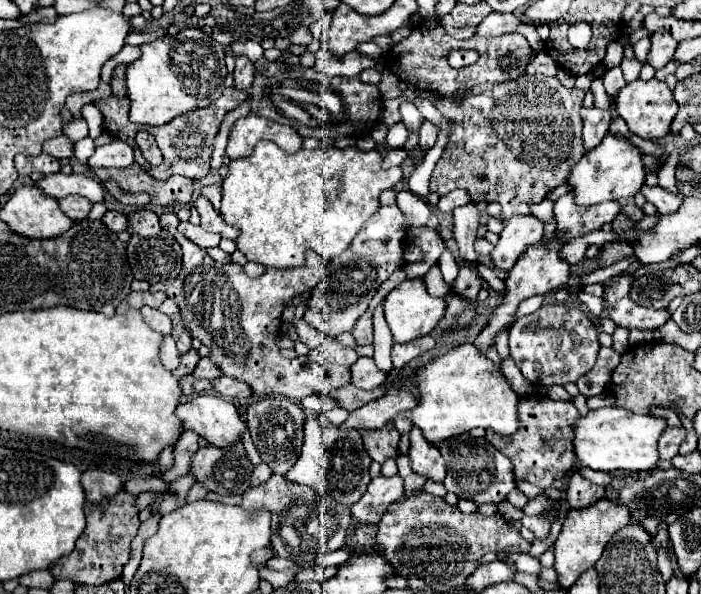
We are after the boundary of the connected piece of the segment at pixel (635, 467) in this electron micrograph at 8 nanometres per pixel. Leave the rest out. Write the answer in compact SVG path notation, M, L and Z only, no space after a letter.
M602 407L580 417L574 425L574 453L582 465L598 471L648 471L656 467L658 439L666 429L666 419L652 415L638 415L624 407Z

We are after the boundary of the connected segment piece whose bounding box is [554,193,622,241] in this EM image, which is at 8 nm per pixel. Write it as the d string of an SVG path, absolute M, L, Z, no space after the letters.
M572 193L562 195L554 203L554 213L558 217L556 235L570 241L572 237L580 237L586 233L592 233L600 229L604 223L610 223L618 213L622 205L618 203L600 203L596 207L576 207L576 201L572 199Z

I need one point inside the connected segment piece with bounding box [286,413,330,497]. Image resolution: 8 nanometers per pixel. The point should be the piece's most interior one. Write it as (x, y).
(312, 468)

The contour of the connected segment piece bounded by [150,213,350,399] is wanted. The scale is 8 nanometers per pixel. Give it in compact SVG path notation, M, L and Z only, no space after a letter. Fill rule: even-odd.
M164 213L160 215L160 225L170 231L176 241L182 245L184 249L184 263L182 263L182 273L174 279L174 281L164 281L164 285L160 287L150 287L150 291L164 291L168 297L176 299L184 325L186 329L190 329L192 337L198 337L206 347L210 347L210 357L212 361L224 371L224 375L230 375L234 379L246 381L254 395L264 397L264 395L284 395L288 399L304 399L308 395L330 395L330 391L338 389L340 385L348 385L350 383L350 367L344 365L320 365L316 361L312 361L310 357L296 357L296 359L286 359L280 355L280 347L278 337L280 337L280 327L282 327L282 309L284 303L288 299L292 299L298 293L306 293L312 291L316 287L316 283L320 283L326 277L326 261L316 255L314 251L306 251L306 263L302 267L294 267L294 269L274 269L268 267L260 277L248 277L242 267L238 263L216 263L202 247L198 247L196 243L188 241L184 235L178 233L178 217L174 213Z

